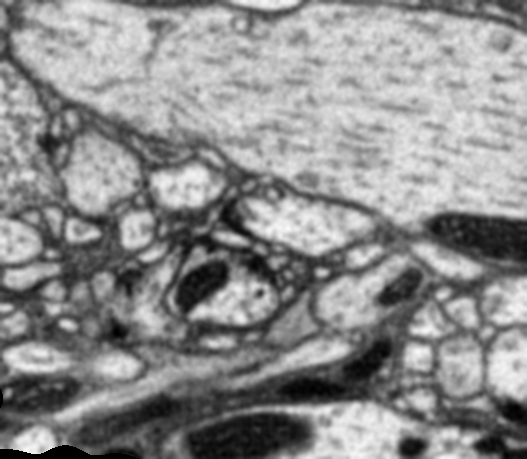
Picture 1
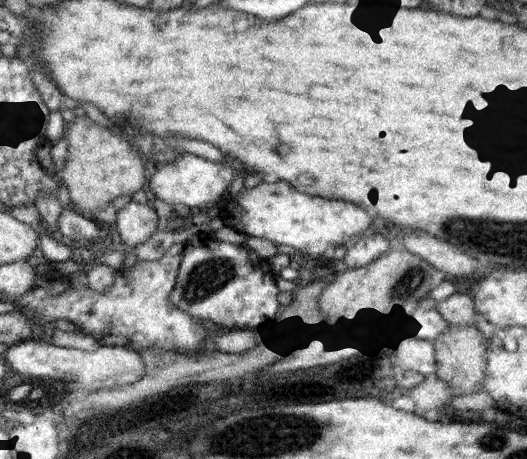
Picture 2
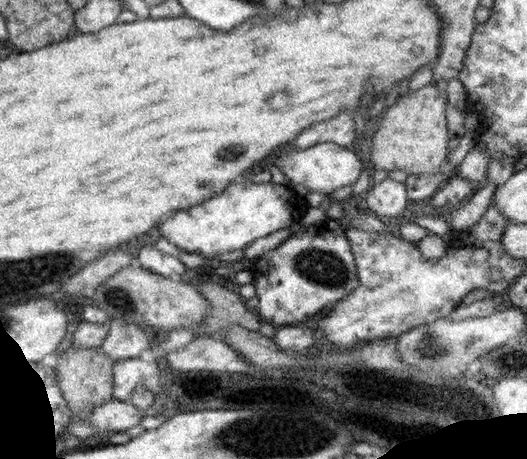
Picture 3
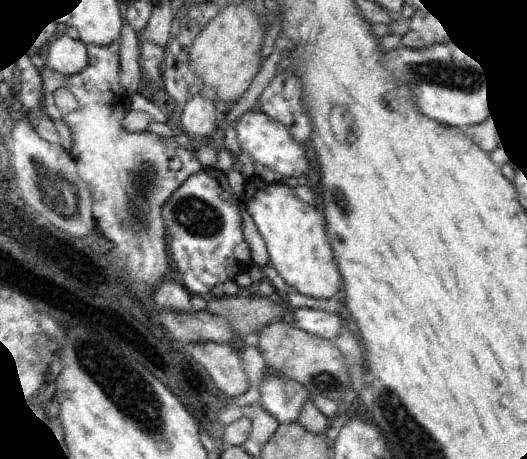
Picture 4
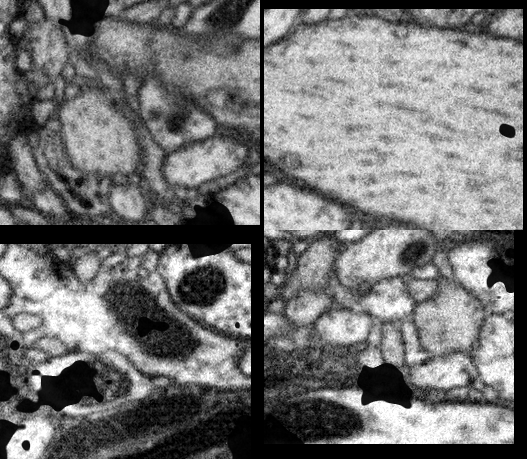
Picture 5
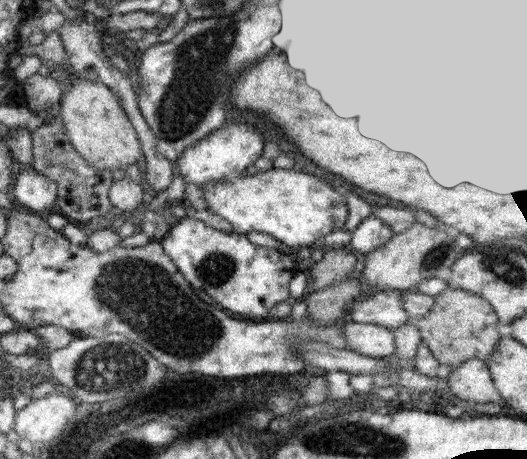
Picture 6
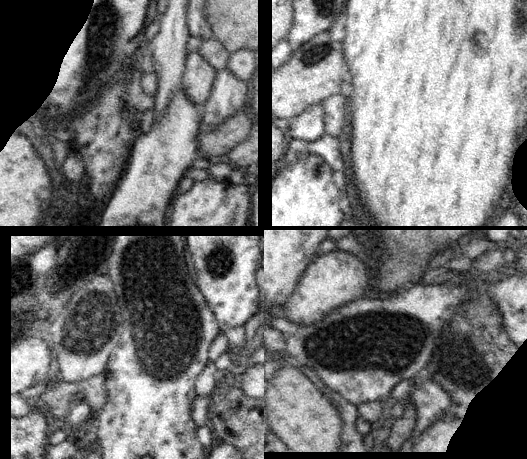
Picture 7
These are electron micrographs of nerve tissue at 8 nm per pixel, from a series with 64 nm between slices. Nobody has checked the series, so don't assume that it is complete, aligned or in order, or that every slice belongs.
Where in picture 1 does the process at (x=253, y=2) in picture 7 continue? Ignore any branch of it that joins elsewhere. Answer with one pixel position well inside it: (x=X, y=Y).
(x=460, y=368)

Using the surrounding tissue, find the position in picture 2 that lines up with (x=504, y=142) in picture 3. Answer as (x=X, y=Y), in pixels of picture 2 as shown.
(x=12, y=179)

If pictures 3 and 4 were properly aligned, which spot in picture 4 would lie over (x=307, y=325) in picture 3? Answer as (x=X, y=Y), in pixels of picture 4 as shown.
(x=166, y=267)

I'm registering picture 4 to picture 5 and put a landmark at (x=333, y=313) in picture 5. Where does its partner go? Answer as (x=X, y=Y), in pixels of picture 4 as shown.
(x=235, y=356)

